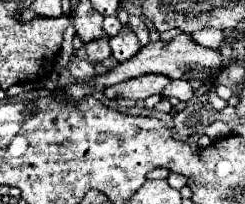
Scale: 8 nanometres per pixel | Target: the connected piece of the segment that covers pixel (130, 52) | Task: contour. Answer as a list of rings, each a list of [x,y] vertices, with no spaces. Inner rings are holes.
[[[124,24],[120,28],[120,34],[116,34],[112,40],[110,40],[110,48],[112,48],[112,54],[118,62],[124,62],[128,58],[132,58],[138,50],[140,50],[140,44],[134,36],[134,32],[130,30],[128,24]]]

